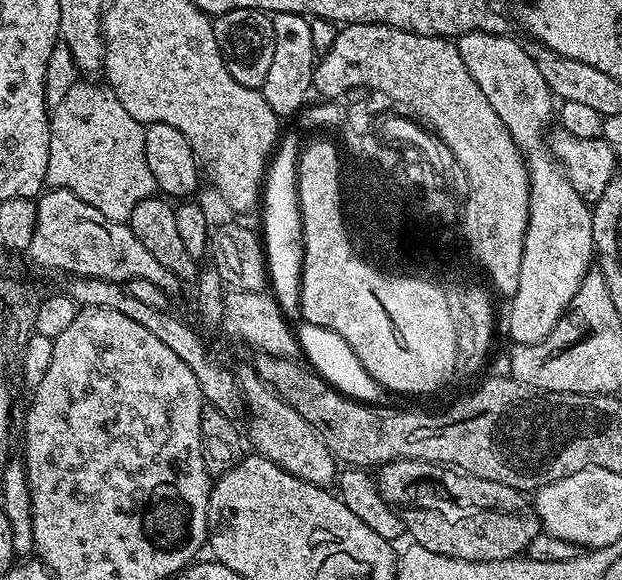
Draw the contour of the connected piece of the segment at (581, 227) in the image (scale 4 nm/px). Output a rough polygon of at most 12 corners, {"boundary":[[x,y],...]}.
{"boundary":[[471,31],[462,65],[532,184],[508,335],[537,343],[594,263],[592,207],[546,136],[525,44]]}

